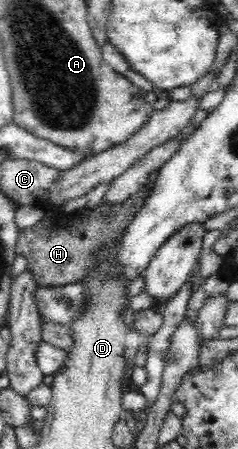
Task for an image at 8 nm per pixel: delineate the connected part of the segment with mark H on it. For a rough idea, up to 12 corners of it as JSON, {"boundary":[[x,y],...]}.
{"boundary":[[159,169],[121,204],[21,229],[37,284],[80,282],[141,211]]}

